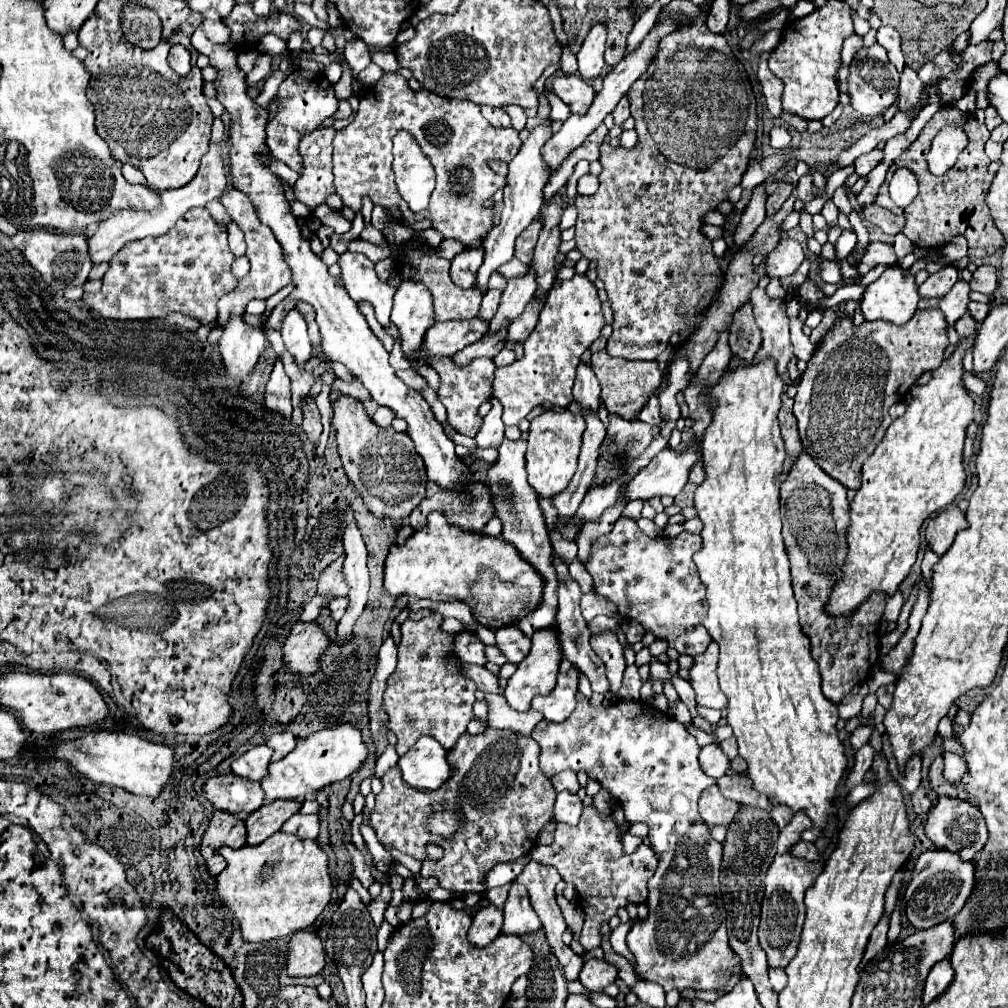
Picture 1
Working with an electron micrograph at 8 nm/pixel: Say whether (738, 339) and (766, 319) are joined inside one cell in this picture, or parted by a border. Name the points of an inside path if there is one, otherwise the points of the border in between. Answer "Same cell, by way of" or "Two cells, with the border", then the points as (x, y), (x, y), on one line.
Two cells, with the border (749, 301), (752, 303), (752, 312), (756, 324), (762, 332), (762, 345), (757, 351), (753, 362)

